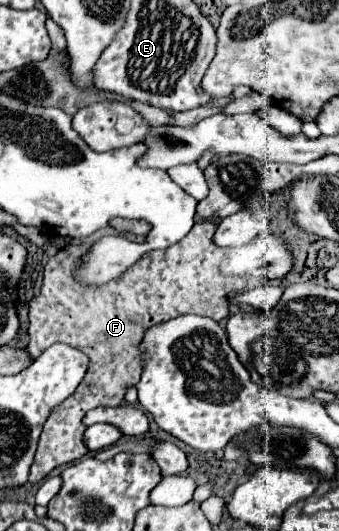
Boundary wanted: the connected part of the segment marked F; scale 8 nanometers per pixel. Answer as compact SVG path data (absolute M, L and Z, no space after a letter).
M199 220L181 242L165 250L143 254L121 278L97 288L81 284L75 278L75 270L97 238L115 234L115 230L97 230L97 234L83 238L81 246L65 246L49 258L43 272L41 292L31 300L29 308L29 352L37 358L51 344L63 342L81 352L89 352L89 370L77 392L47 418L29 474L31 484L41 482L53 468L79 460L89 452L83 444L85 424L81 420L91 408L119 406L123 402L125 388L139 382L143 370L139 346L151 326L173 320L181 314L207 316L217 322L229 316L227 298L231 292L243 292L247 288L247 280L221 274L219 266L227 258L229 248L221 248L213 242L215 230L215 222Z

